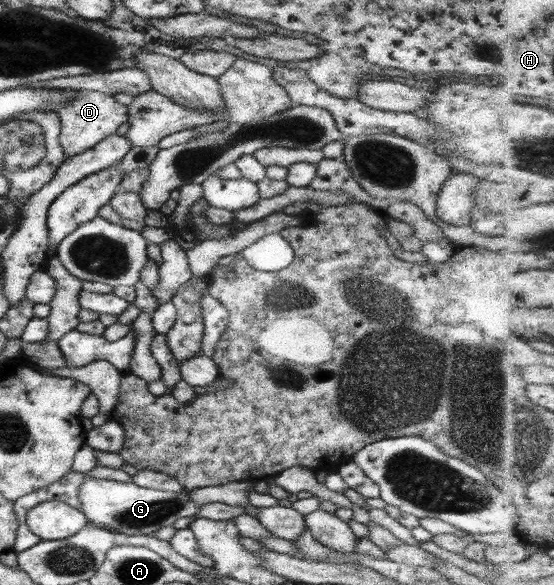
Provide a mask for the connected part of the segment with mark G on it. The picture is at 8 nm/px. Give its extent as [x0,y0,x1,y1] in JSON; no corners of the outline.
[78,475,198,537]

